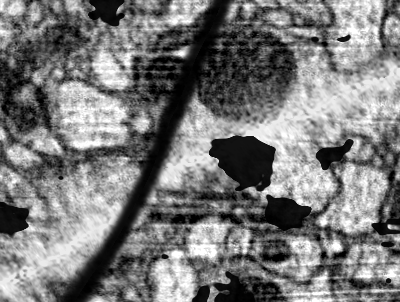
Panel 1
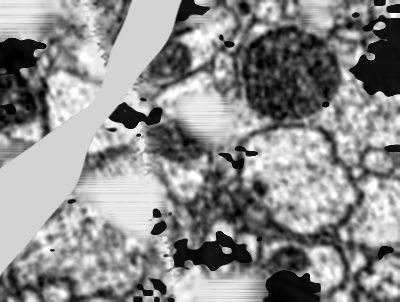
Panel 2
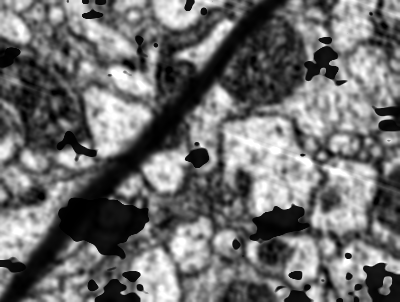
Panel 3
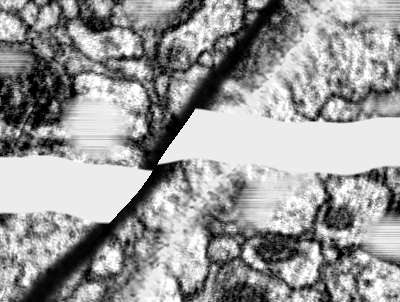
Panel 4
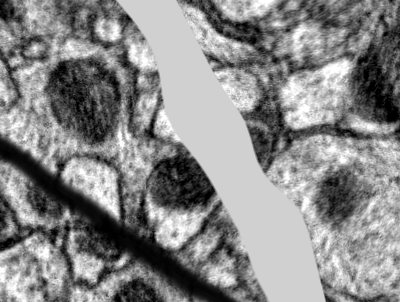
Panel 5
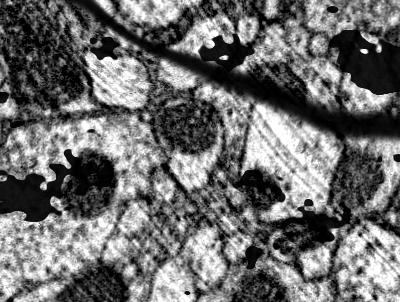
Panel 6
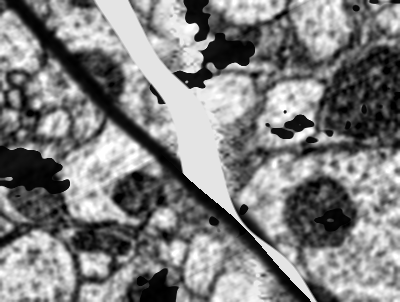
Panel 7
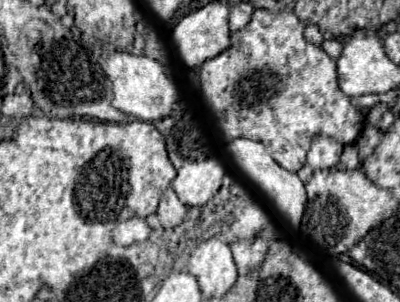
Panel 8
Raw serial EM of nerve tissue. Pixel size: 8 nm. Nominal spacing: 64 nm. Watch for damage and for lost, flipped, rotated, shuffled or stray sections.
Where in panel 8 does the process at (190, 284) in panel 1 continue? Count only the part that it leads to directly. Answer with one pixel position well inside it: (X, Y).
(178, 301)

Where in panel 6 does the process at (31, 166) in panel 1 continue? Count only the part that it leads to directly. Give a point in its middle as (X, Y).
(7, 108)

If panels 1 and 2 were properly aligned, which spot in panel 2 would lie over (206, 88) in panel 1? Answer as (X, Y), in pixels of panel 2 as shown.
(254, 92)

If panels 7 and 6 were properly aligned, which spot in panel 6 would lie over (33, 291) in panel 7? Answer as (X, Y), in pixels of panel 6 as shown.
(377, 290)

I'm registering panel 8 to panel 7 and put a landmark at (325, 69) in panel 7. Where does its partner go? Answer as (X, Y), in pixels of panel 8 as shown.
(100, 43)

